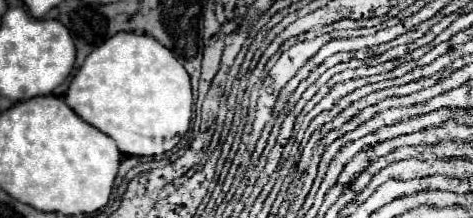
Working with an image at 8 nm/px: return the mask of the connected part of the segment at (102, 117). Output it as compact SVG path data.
M119 32L95 48L75 74L65 102L79 118L117 142L127 156L169 152L189 130L193 98L189 74L155 38Z

